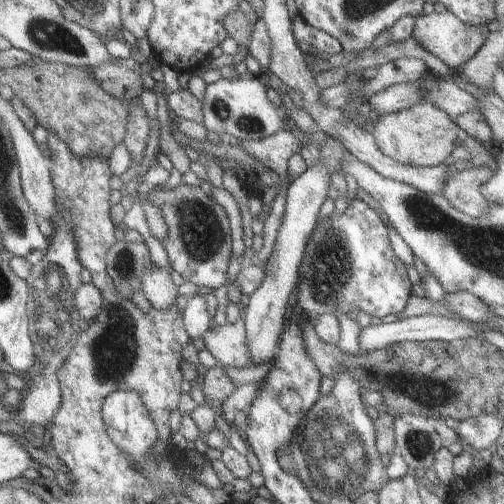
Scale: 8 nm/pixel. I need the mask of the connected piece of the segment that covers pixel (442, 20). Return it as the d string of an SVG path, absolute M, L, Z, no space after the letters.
M433 11L431 14L419 12L415 15L415 26L410 36L415 38L415 42L425 52L429 52L431 56L439 58L448 69L455 71L485 44L487 32L489 30L487 30L486 25L479 26L461 22L461 20L455 18L449 11L443 11L441 13L435 13Z

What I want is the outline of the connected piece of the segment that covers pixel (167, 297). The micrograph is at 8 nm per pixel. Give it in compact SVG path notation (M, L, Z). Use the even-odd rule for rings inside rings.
M151 265L149 272L139 278L140 291L155 310L167 310L167 306L175 304L175 298L179 296L177 285L171 282L169 273L170 270Z

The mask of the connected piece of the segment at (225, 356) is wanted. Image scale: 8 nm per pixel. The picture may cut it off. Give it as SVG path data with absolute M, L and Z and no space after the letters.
M238 318L233 324L215 325L207 329L202 338L204 349L213 356L220 367L243 368L251 364L241 318Z

